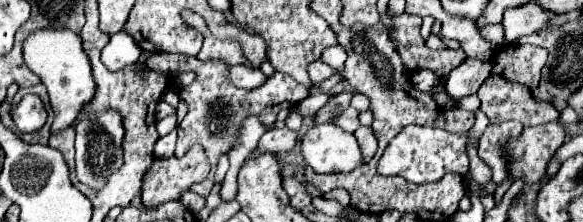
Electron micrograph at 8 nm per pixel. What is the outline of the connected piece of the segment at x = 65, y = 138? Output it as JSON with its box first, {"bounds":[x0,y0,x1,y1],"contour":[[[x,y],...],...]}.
{"bounds":[49,125,75,177],"contour":[[[69,125],[63,133],[59,133],[59,135],[51,135],[51,139],[49,139],[49,145],[51,147],[55,147],[55,149],[59,149],[61,153],[63,153],[63,157],[65,157],[65,161],[67,161],[67,165],[69,165],[69,169],[71,169],[71,177],[75,177],[75,163],[73,163],[73,139],[75,139],[75,133],[73,133],[73,125]]]}

